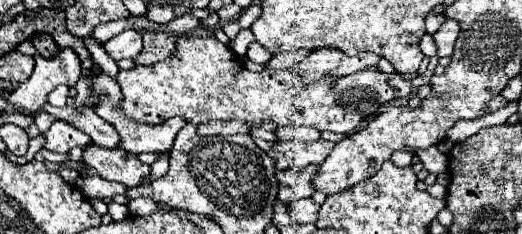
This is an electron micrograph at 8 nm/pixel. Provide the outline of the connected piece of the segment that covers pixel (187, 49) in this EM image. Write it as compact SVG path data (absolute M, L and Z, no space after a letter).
M178 36L178 48L174 56L152 66L136 65L130 70L120 70L118 84L124 94L124 100L120 104L122 112L142 124L162 124L172 116L182 116L186 118L186 122L194 124L210 120L242 120L260 126L264 120L272 120L278 126L316 126L318 130L330 130L340 134L350 134L352 130L356 130L382 104L390 100L410 98L410 94L414 92L414 86L396 72L382 74L376 68L366 68L344 78L328 76L322 82L314 84L304 84L300 76L292 76L290 70L252 72L244 68L244 64L234 56L234 52L214 36Z

